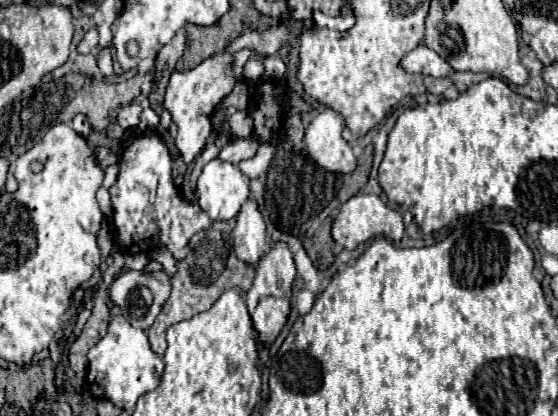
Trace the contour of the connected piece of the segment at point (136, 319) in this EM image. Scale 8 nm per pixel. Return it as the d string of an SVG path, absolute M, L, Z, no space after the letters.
M124 270L112 284L110 288L110 298L116 306L120 306L122 316L140 330L148 330L156 316L160 314L160 308L164 306L164 302L170 296L170 278L164 270L160 272L152 272L152 274L142 274L142 272L134 272L134 270Z

